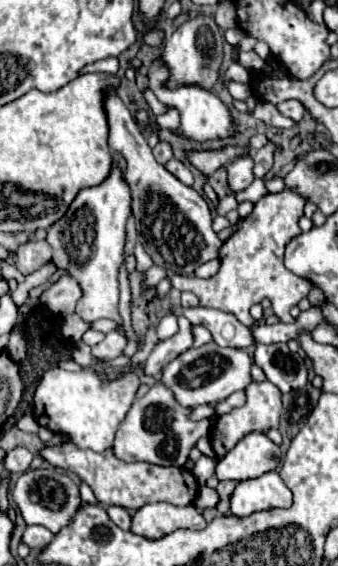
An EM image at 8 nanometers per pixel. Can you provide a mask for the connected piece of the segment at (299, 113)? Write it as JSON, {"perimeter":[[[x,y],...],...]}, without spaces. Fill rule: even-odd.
{"perimeter":[[[286,100],[286,102],[280,102],[280,104],[276,104],[276,108],[278,108],[278,112],[282,114],[282,116],[288,116],[288,118],[292,118],[294,122],[298,122],[302,116],[304,116],[304,108],[302,108],[302,104],[298,104],[298,100]]]}

